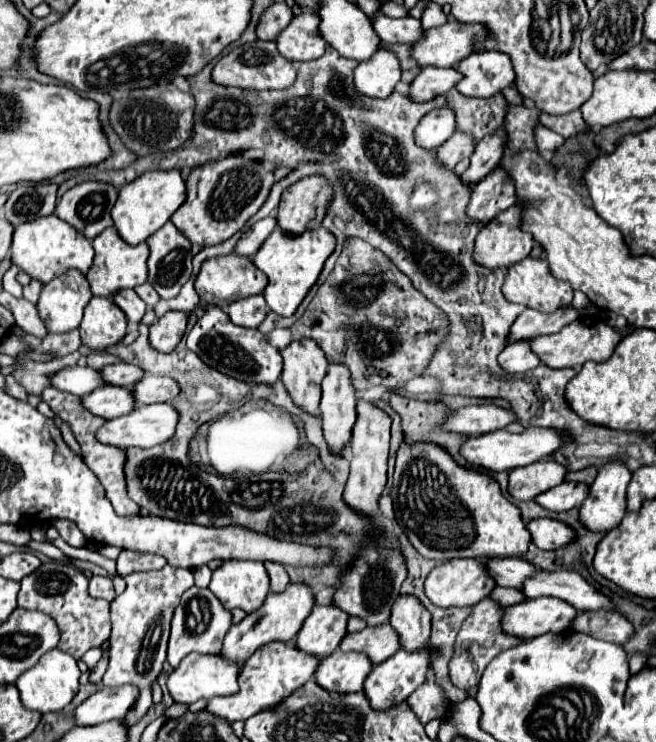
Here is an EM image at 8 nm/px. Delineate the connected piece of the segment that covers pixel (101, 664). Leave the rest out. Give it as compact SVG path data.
M107 640L102 645L102 649L103 649L102 658L99 660L96 666L92 669L91 675L89 677L89 683L96 685L98 688L100 688L102 685L101 683L102 677L104 673L106 672L107 666L108 666L109 647L110 647L110 642L109 640Z

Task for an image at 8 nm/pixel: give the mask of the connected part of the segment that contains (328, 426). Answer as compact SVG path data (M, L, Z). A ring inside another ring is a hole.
M330 364L322 382L322 430L334 456L344 456L356 422L356 398L344 364Z

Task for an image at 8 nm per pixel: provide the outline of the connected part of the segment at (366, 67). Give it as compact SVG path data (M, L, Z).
M378 50L370 62L354 68L354 88L368 98L388 98L400 80L400 62L388 50Z

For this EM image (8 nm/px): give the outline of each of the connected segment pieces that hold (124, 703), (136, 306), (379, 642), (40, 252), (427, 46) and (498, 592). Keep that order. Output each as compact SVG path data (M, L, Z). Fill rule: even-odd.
M118 686L118 688L100 688L88 696L76 710L76 726L96 726L110 720L120 720L126 716L128 708L136 702L136 688Z
M120 290L114 296L114 302L122 308L122 312L126 314L126 318L132 324L138 324L146 312L146 304L140 300L140 296L134 290Z
M384 624L384 628L364 628L362 632L346 634L340 642L342 652L364 652L372 664L384 662L398 648L398 636L390 624Z
M56 214L16 226L12 240L12 262L32 278L40 280L42 284L50 282L54 276L62 274L68 268L76 268L86 274L86 270L92 266L92 260L94 260L92 240L84 238L82 232L78 232L68 222L60 220Z
M450 20L442 26L424 30L422 38L412 44L410 56L418 62L420 68L426 66L454 68L464 56L472 54L474 36L478 40L484 40L486 36L484 28Z
M496 586L491 592L490 597L505 607L520 603L526 599L520 590L501 586Z

